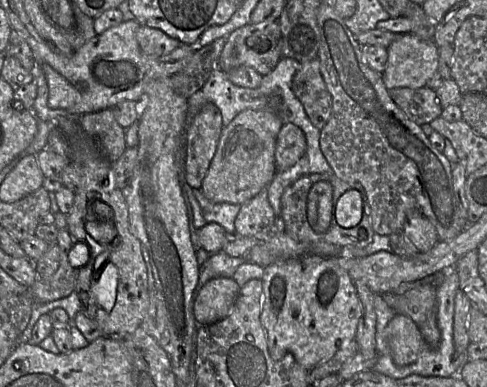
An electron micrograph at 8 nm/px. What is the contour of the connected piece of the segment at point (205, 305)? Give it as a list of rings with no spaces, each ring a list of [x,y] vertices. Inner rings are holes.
[[[215,277],[209,280],[195,300],[197,324],[210,325],[224,319],[231,312],[240,288],[233,277]]]

